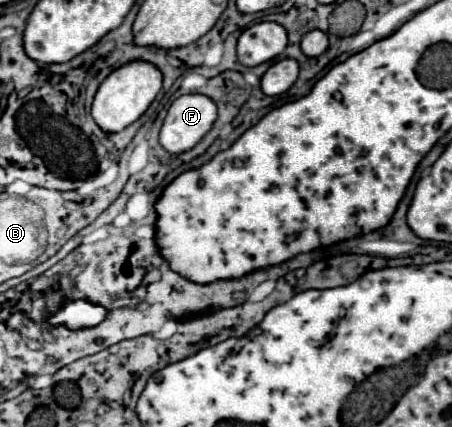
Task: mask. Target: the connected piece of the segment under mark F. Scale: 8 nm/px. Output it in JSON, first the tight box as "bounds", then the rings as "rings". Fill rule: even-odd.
{"bounds":[160,94,217,154],"rings":[[[188,94],[174,100],[160,130],[160,144],[170,154],[192,150],[212,128],[217,106],[202,94]]]}

